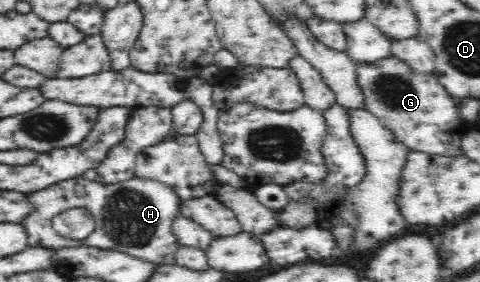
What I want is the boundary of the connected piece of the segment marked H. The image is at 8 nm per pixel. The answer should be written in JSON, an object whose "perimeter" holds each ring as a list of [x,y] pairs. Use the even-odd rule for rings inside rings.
{"perimeter":[[[81,176],[53,183],[41,190],[33,190],[33,194],[29,194],[29,203],[33,206],[33,212],[25,217],[25,222],[21,222],[21,225],[25,226],[25,232],[29,236],[27,238],[29,246],[43,246],[43,248],[49,249],[91,246],[97,249],[123,252],[153,264],[169,265],[176,263],[174,258],[178,242],[173,234],[172,222],[180,214],[182,201],[172,186],[167,186],[151,178],[136,176],[123,182],[105,184],[93,182]],[[70,208],[87,208],[89,210],[91,216],[96,220],[96,227],[91,236],[87,236],[81,241],[70,240],[58,235],[53,229],[51,218]]]}

